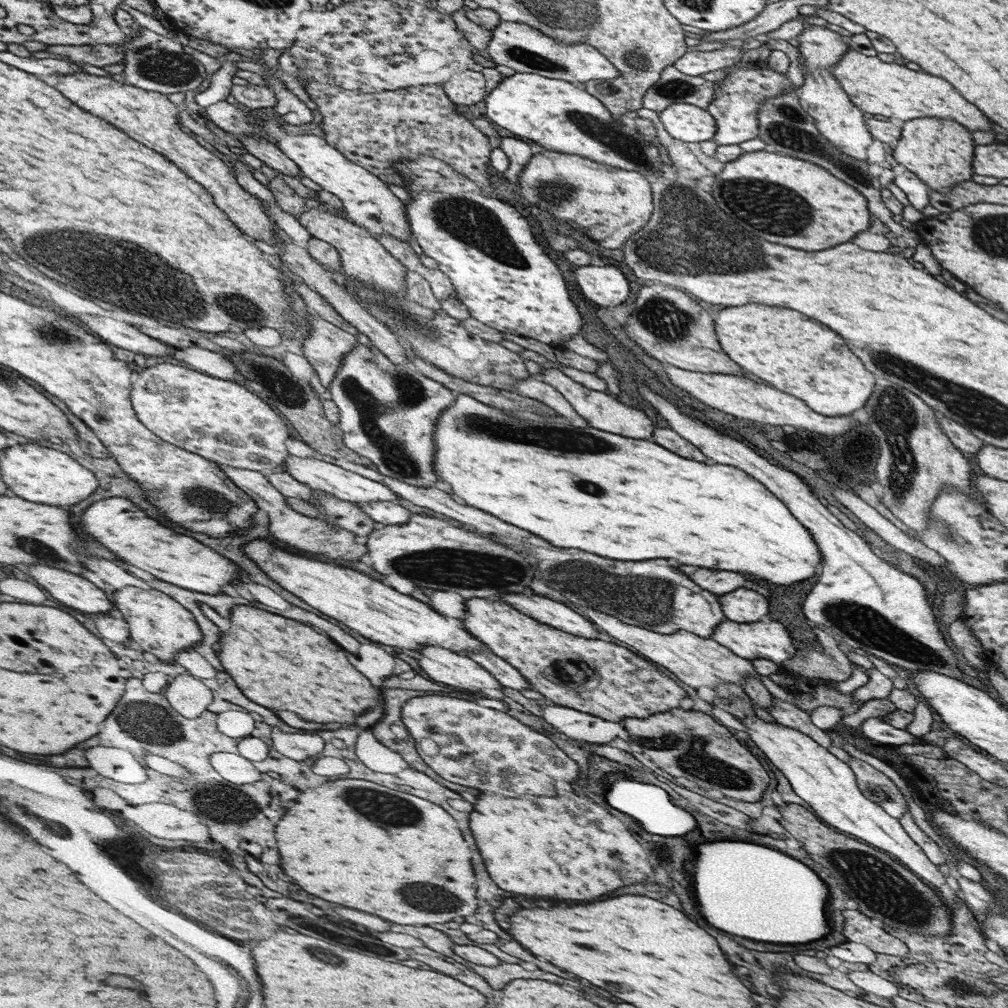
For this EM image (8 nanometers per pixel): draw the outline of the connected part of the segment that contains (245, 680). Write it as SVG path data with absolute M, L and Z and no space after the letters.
M236 606L236 608L232 608L232 614L230 614L230 628L228 628L226 632L222 632L222 636L220 636L220 650L218 650L218 652L220 652L218 658L220 658L222 666L224 666L226 672L234 678L234 682L240 686L242 694L244 694L246 698L252 698L254 702L258 702L258 704L264 706L264 708L270 708L270 710L290 710L290 712L296 712L296 714L298 714L300 718L304 718L304 720L320 722L320 724L334 724L334 722L338 722L338 724L354 724L356 716L364 714L368 708L378 706L378 701L374 700L374 698L378 696L378 692L374 690L374 686L370 684L370 680L368 680L366 676L362 676L362 674L346 660L346 656L344 656L342 652L338 652L338 646L332 644L326 636L322 636L322 634L316 632L314 628L310 628L310 626L306 626L306 624L300 624L300 622L296 622L296 620L288 620L288 618L284 618L284 616L270 614L270 612L266 612L266 610L258 610L258 608L252 608L252 606Z

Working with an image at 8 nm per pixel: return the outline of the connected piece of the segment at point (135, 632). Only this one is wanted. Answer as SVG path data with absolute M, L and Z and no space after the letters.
M127 586L110 594L116 602L116 608L128 623L130 638L133 644L145 655L165 662L175 662L178 653L190 647L198 646L204 640L201 627L196 624L195 616L182 606L177 599L156 589L143 589Z

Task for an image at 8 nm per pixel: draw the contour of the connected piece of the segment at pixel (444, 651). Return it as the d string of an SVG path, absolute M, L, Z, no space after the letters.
M428 645L412 653L420 668L434 680L448 686L472 690L501 690L504 686L466 654L452 652L443 646Z

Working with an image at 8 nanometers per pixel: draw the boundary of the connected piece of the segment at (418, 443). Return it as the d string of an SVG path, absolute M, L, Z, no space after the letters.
M358 344L356 348L352 349L352 352L348 352L346 356L344 356L344 360L342 360L342 366L338 369L334 380L329 384L328 388L330 389L330 394L332 395L332 401L339 408L340 420L338 425L340 430L343 430L343 441L344 444L351 448L354 452L361 454L363 457L368 458L375 468L382 475L389 476L390 478L395 478L396 480L401 480L402 482L406 482L406 484L412 484L412 486L417 487L434 487L436 484L436 476L437 474L432 470L432 460L435 456L435 426L437 425L437 420L441 415L441 412L448 406L452 405L458 395L454 394L454 392L450 391L443 384L424 376L422 373L416 371L415 367L410 363L406 366L396 366L396 364L392 364L386 356L382 355L378 349L374 346L363 346L362 344Z

